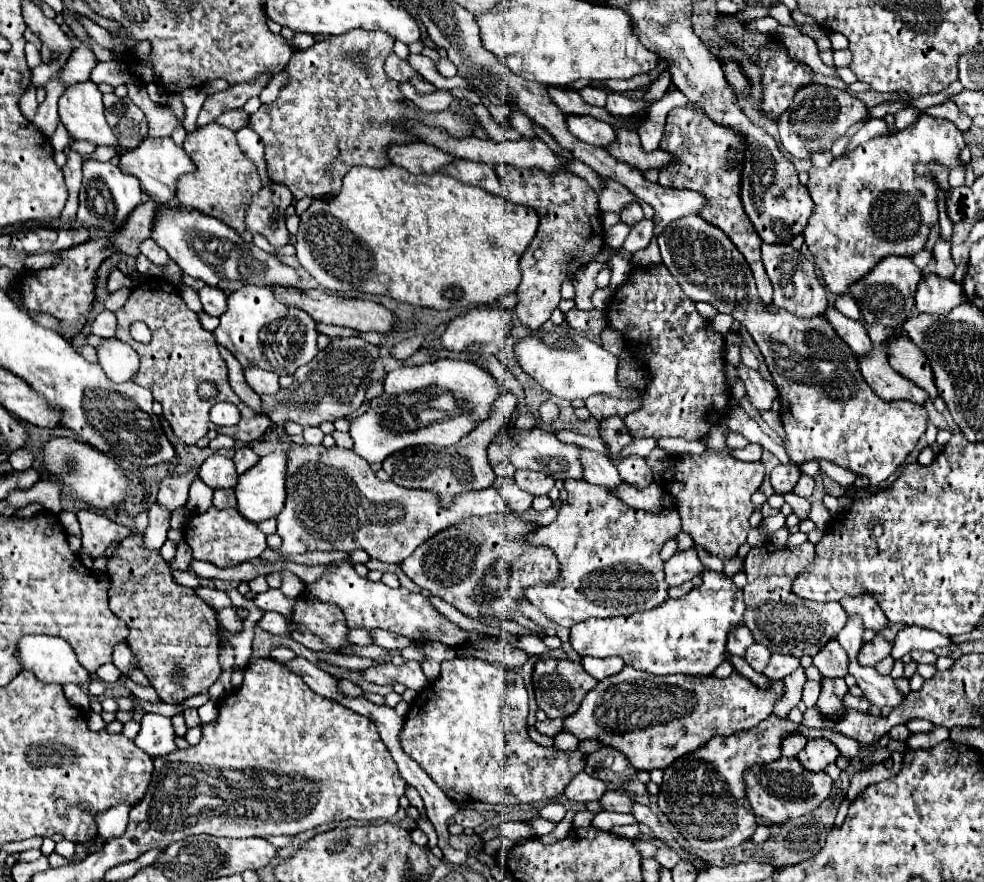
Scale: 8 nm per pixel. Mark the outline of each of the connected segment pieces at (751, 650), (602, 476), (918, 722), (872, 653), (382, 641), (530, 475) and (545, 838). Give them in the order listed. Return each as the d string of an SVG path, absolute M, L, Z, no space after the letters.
M754 643L754 645L750 645L748 647L748 651L746 651L746 663L754 669L754 671L758 671L758 673L762 673L764 671L764 667L768 665L768 659L770 659L770 651L764 647L764 645L758 645L758 643Z
M582 449L582 467L584 467L584 479L586 481L602 485L610 493L614 493L622 485L618 469L606 459L606 455L600 455L594 451L590 453L590 451Z
M910 719L906 723L906 727L912 731L912 733L926 733L926 731L932 731L932 727L936 727L934 723L926 721L926 719Z
M878 633L872 641L864 643L860 653L858 653L858 663L860 665L876 665L878 661L882 661L884 657L888 657L892 651L892 645Z
M376 629L372 631L372 637L374 637L374 643L380 645L380 647L386 647L386 649L392 649L392 651L400 651L404 647L408 647L412 641L404 635L396 635L396 633L388 633L384 629Z
M518 469L516 471L516 485L532 495L548 495L548 491L554 487L554 479L550 475L540 473L540 471Z
M568 810L565 818L557 824L557 827L548 835L537 836L537 839L544 844L551 844L564 839L572 830L572 821L576 812Z

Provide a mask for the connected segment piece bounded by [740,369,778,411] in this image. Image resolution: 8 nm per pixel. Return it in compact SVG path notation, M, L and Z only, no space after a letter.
M748 369L748 375L750 375L750 381L744 381L744 379L740 377L740 381L744 383L744 387L748 387L748 389L746 389L748 401L750 401L758 411L770 411L772 401L774 401L776 395L778 395L774 383L766 381L766 379L760 375L760 371L754 371L754 369Z

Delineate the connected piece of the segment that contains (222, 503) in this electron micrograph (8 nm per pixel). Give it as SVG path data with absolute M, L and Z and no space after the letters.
M216 489L214 491L214 507L220 507L220 509L236 507L234 489Z

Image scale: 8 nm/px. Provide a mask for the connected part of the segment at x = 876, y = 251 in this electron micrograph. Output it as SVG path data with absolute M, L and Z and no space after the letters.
M922 113L916 123L898 133L888 133L866 141L856 147L848 157L836 157L826 169L812 167L808 171L808 191L816 205L812 219L804 229L804 239L808 251L812 253L816 267L820 269L826 287L834 295L844 295L850 291L854 283L864 279L884 257L888 255L904 255L912 257L924 249L928 241L930 229L938 223L938 187L936 175L924 173L918 175L914 171L916 163L940 163L948 167L960 167L960 151L966 147L960 129L938 117L930 117Z

